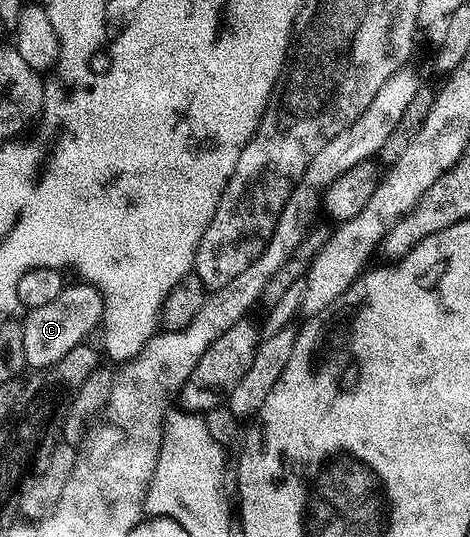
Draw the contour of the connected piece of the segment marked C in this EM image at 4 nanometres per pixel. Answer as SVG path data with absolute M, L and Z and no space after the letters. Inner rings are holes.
M69 283L54 298L54 302L46 302L46 306L38 306L27 313L24 329L18 333L18 339L24 351L23 363L32 368L52 368L59 365L79 344L89 339L88 335L106 316L104 297L95 288L83 283Z

